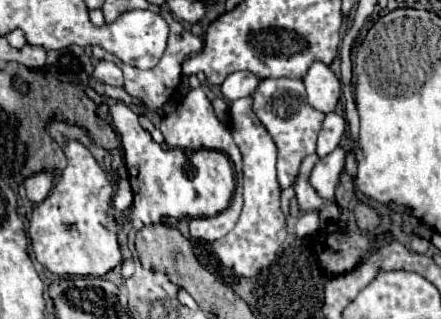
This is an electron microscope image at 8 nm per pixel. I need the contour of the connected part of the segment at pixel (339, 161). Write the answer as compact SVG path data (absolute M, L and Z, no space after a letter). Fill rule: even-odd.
M340 146L316 162L316 166L310 172L310 184L320 198L334 202L334 190L340 180L342 166L344 166L344 150Z

